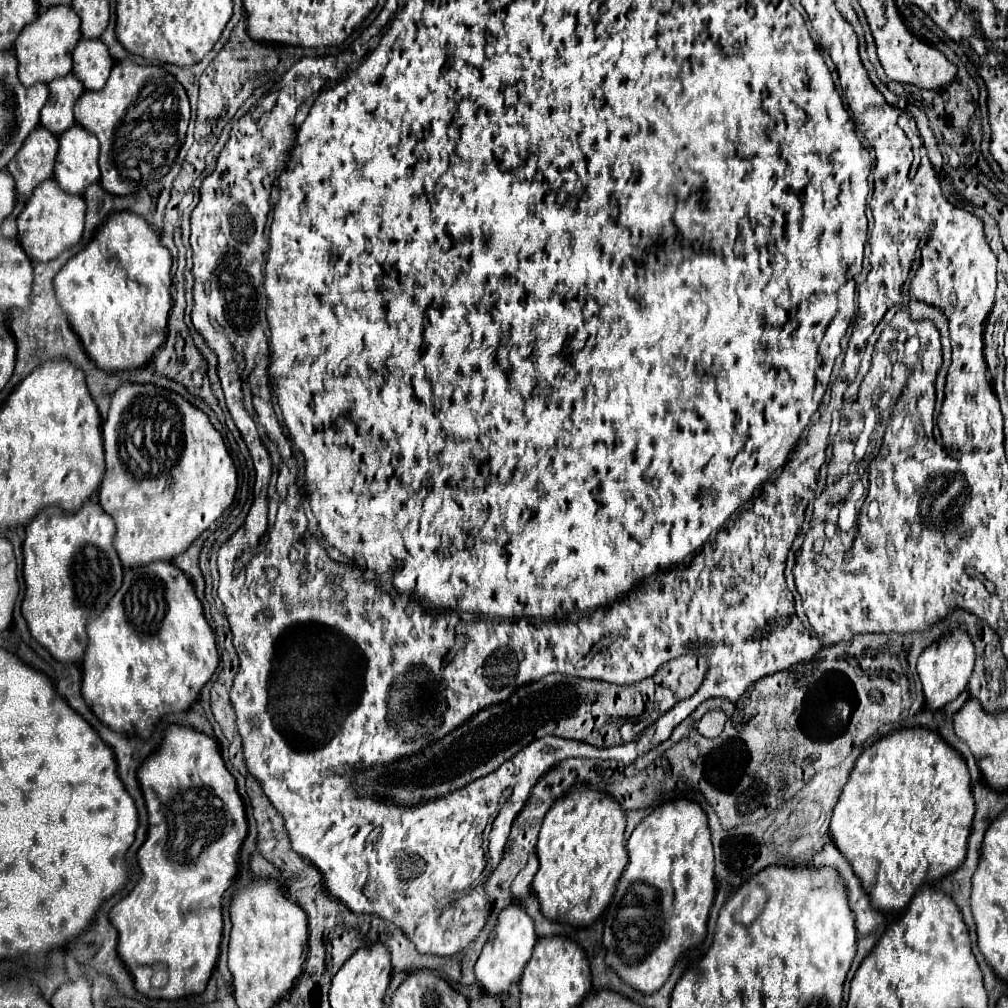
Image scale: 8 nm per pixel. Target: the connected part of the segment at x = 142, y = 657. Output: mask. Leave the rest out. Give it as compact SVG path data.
M157 561L157 563L151 563L147 567L139 567L139 569L135 569L135 567L133 569L125 569L123 585L113 595L113 601L109 601L109 605L105 605L105 609L99 613L99 617L93 617L93 619L87 621L87 635L89 635L89 643L87 643L87 649L85 649L85 655L83 655L83 687L81 687L81 695L83 695L85 703L87 703L87 707L95 713L95 717L101 719L107 727L111 727L113 731L119 731L119 733L149 737L151 735L151 727L165 713L187 711L191 707L191 703L197 701L203 685L211 679L211 675L215 673L217 663L219 663L213 631L211 631L209 623L203 617L203 607L201 607L199 599L195 597L191 581L187 579L187 575L181 569L177 569L173 563L165 563L165 561Z

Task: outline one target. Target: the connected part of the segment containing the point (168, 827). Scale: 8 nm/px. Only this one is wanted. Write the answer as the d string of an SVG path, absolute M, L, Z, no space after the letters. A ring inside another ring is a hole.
M171 725L161 747L141 763L137 777L149 811L147 841L137 851L141 877L133 891L109 911L109 921L119 933L117 953L135 977L135 989L151 999L181 999L203 993L217 963L223 931L221 897L237 873L237 855L247 837L247 819L217 741L193 727Z

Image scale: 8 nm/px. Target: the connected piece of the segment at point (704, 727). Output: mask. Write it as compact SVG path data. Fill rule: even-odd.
M713 709L713 711L707 711L707 713L701 717L697 729L699 729L699 733L701 733L703 737L715 739L715 737L719 737L719 735L723 733L725 721L727 721L727 715L725 715L721 709Z

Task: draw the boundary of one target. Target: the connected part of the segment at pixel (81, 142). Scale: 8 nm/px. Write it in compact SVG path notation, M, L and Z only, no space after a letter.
M73 125L59 135L59 151L55 159L53 179L73 195L83 191L99 179L99 141L81 125Z

